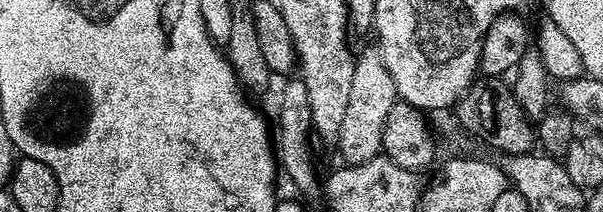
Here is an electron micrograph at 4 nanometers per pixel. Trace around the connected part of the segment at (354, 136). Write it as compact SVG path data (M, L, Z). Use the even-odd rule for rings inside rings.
M370 50L356 57L351 78L351 95L347 101L347 111L343 117L341 137L337 139L336 151L341 151L342 161L346 165L370 162L382 155L381 139L383 126L387 122L387 114L391 114L391 106L399 97L395 90L395 82L383 62L381 53Z

